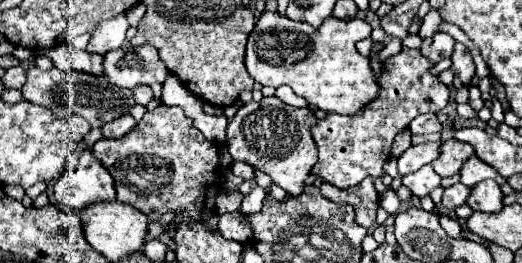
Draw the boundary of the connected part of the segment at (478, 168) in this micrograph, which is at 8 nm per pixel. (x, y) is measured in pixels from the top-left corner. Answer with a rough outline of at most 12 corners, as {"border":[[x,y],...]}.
{"border":[[477,156],[463,164],[461,182],[473,188],[487,178],[503,184],[499,172]]}

